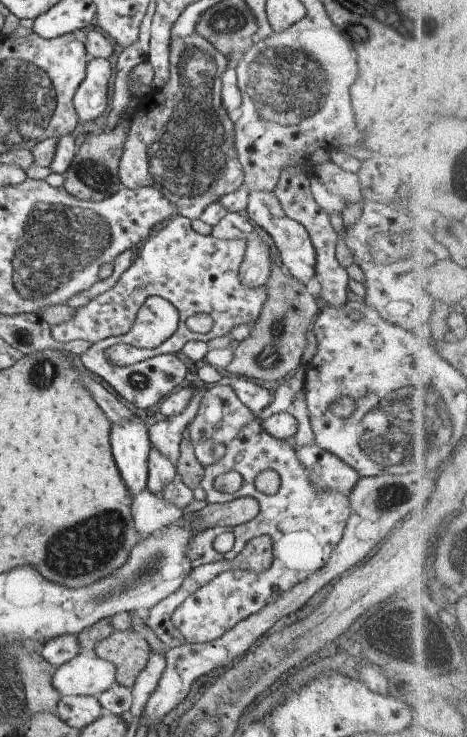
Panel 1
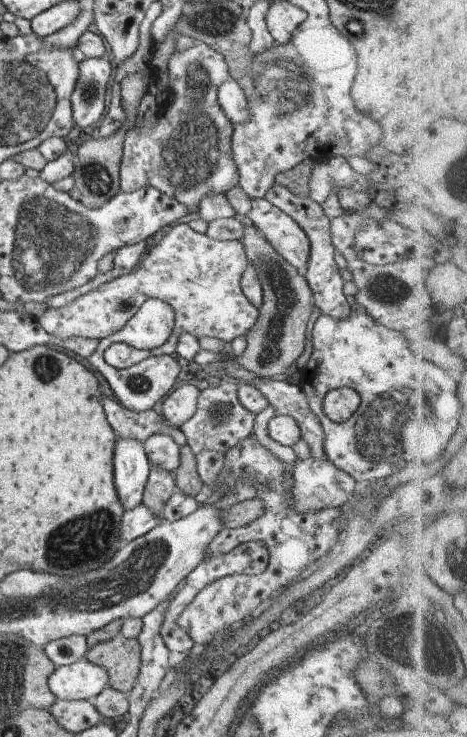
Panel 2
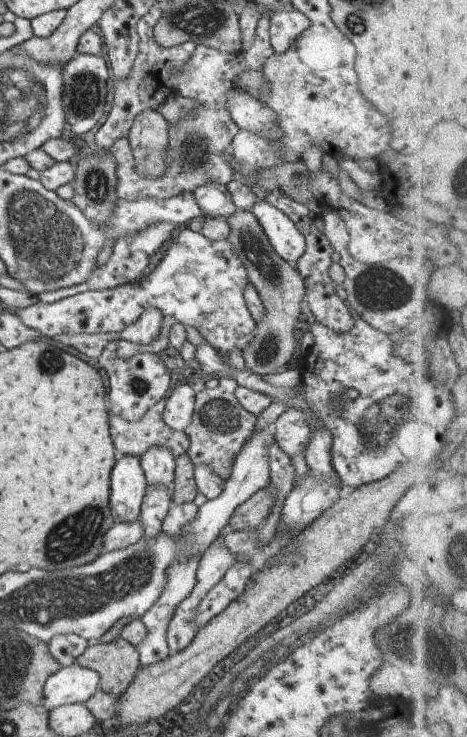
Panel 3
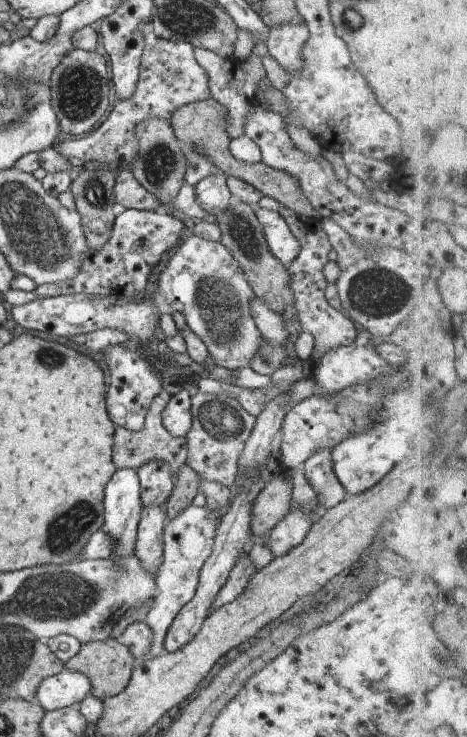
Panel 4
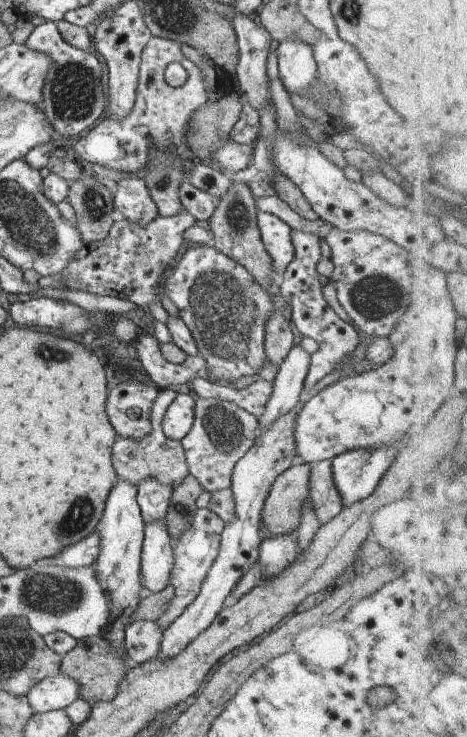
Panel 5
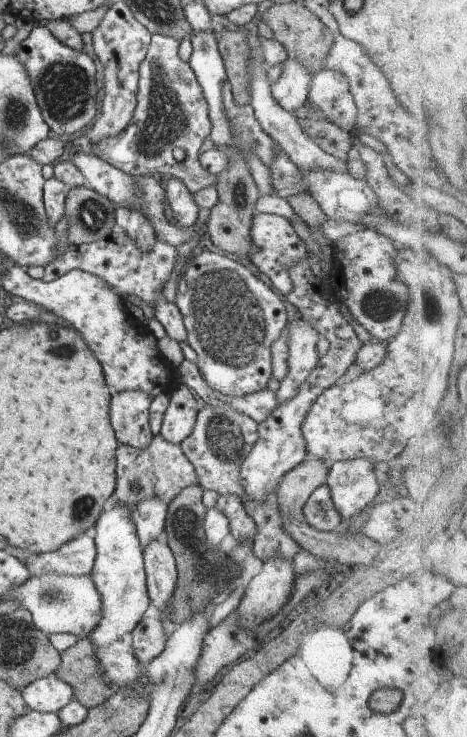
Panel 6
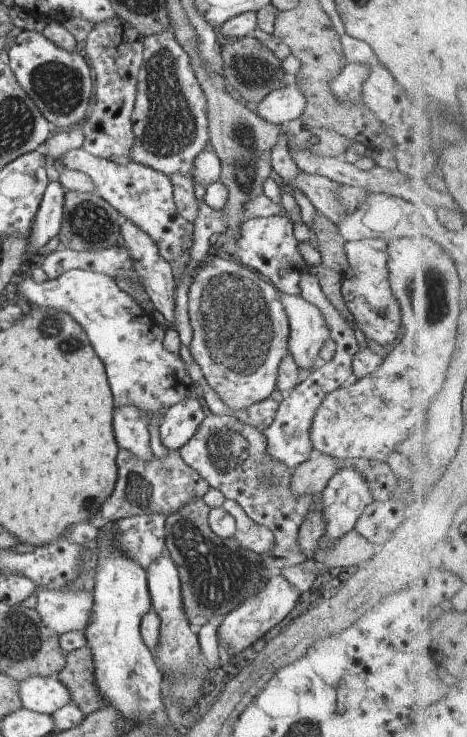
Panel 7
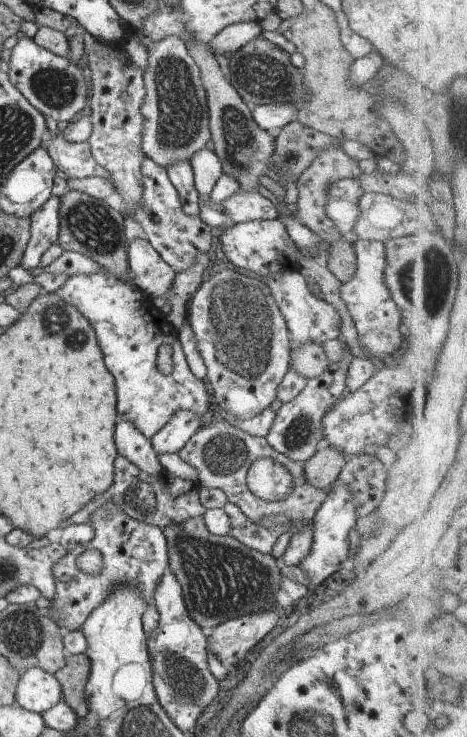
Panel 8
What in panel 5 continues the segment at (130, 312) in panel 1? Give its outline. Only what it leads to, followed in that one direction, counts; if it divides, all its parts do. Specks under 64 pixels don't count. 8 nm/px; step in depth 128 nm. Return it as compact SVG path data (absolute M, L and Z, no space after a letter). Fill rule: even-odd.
M215 246L189 247L166 280L163 296L169 297L179 308L178 317L190 330L199 350L198 354L207 362L210 382L234 387L242 377L251 376L258 379L261 368L268 362L265 353L265 328L268 319L274 312L279 311L280 304L277 299L268 295L268 291L255 281L244 266ZM32 297L27 301L18 301L11 304L8 315L18 326L28 328L54 328L66 334L83 333L92 324L90 316L81 307L68 301L56 300L47 297Z

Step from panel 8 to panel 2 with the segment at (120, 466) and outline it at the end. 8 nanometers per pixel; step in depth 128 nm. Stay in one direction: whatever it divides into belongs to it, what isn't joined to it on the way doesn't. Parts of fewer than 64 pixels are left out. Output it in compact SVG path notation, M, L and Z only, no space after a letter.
M102 398L103 409L108 424L120 439L136 439L143 443L152 434L168 434L181 448L187 444L186 437L180 428L163 422L159 409L136 412L124 408L117 400Z

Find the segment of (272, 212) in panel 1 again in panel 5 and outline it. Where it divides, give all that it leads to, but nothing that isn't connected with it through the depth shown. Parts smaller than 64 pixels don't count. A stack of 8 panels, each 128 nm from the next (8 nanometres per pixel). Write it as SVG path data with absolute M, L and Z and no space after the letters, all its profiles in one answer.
M257 211L257 225L264 248L272 259L273 272L279 279L295 255L292 229L277 216L264 211Z

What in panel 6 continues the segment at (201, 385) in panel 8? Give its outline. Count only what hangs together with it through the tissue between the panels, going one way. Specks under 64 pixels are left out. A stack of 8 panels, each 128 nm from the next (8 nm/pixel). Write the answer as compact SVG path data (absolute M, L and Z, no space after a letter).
M9 264L3 276L2 292L20 296L41 306L53 315L54 320L62 318L72 324L100 361L106 384L112 386L116 394L142 391L153 400L177 384L177 369L158 350L158 339L143 335L139 326L129 320L130 312L126 310L122 298L99 276L72 269L53 281L44 282L30 277L24 268Z

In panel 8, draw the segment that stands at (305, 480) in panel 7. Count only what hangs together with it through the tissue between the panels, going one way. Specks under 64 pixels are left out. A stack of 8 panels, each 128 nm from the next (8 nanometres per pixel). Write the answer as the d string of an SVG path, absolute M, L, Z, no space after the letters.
M321 445L305 462L305 479L316 488L328 489L336 484L347 459L338 449Z

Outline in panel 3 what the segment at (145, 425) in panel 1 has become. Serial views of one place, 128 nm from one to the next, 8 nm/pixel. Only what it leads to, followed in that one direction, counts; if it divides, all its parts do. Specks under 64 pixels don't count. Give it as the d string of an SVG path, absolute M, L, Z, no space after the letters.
M117 457L110 477L110 510L115 523L133 523L138 520L146 494L147 482L136 457Z

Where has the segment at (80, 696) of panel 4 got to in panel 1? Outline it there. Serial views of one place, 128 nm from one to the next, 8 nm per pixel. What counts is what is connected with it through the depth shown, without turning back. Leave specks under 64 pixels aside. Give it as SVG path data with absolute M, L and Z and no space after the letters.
M82 648L72 660L57 667L52 686L61 694L94 695L108 690L115 682L116 667L97 657L94 650Z

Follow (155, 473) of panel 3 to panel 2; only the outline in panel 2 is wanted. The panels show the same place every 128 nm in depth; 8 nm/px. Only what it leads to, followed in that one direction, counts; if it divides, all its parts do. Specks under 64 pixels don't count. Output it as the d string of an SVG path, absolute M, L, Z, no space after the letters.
M152 434L143 442L144 450L147 452L151 466L163 468L174 475L179 467L180 447L168 434Z

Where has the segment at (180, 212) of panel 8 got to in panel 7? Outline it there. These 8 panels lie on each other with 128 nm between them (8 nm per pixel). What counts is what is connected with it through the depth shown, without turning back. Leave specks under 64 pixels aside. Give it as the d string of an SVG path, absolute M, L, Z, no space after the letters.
M70 149L57 160L58 166L68 167L73 171L82 171L93 180L96 185L96 194L100 195L106 202L109 202L120 214L126 216L133 223L136 223L150 238L156 243L160 256L171 265L174 260L178 260L184 250L188 250L193 245L194 223L187 221L180 216L177 211L177 203L173 199L173 184L168 175L155 171L146 165L141 165L130 161L126 166L119 165L106 159L101 159L91 155L86 149Z

